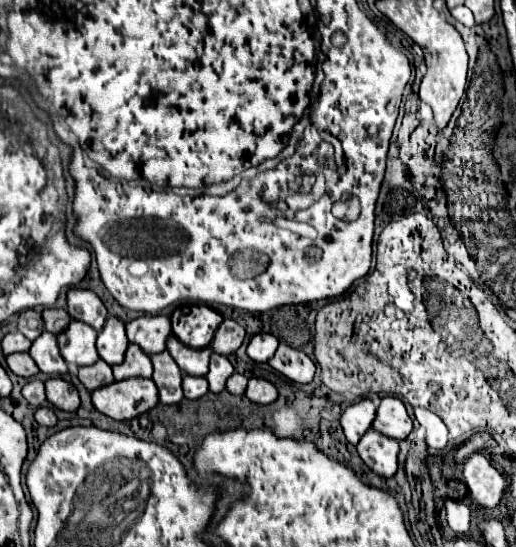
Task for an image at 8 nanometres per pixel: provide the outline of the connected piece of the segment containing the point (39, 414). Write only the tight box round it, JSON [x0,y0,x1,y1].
[35,405,57,427]

